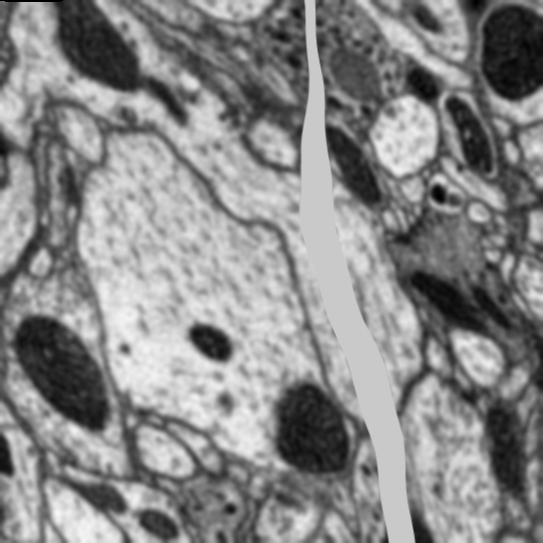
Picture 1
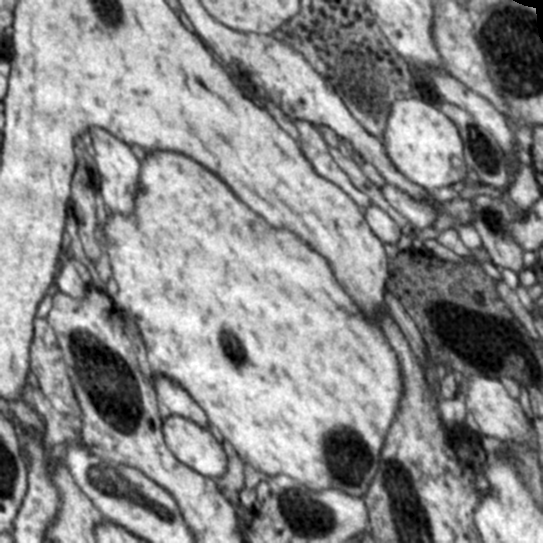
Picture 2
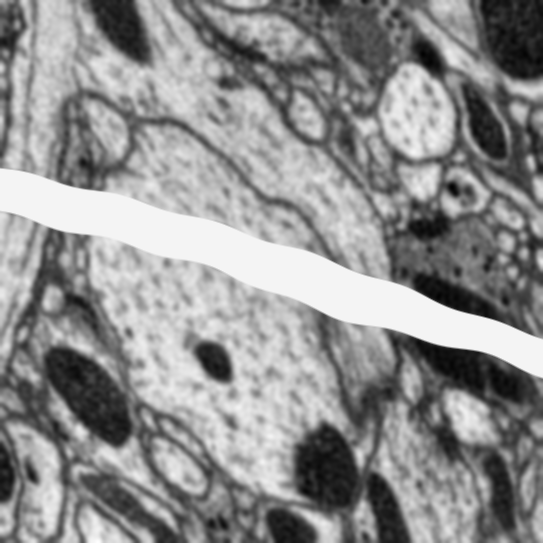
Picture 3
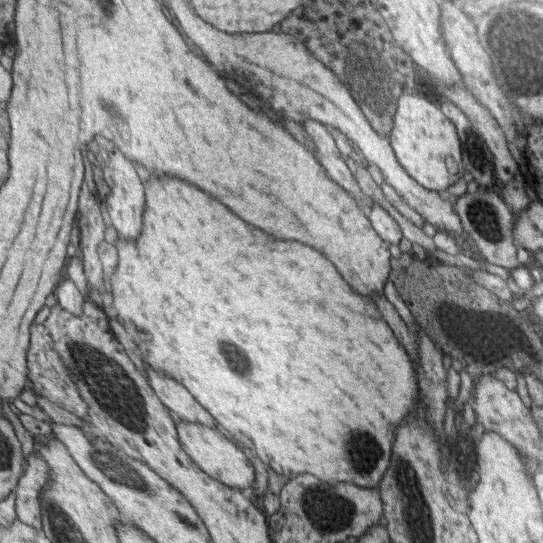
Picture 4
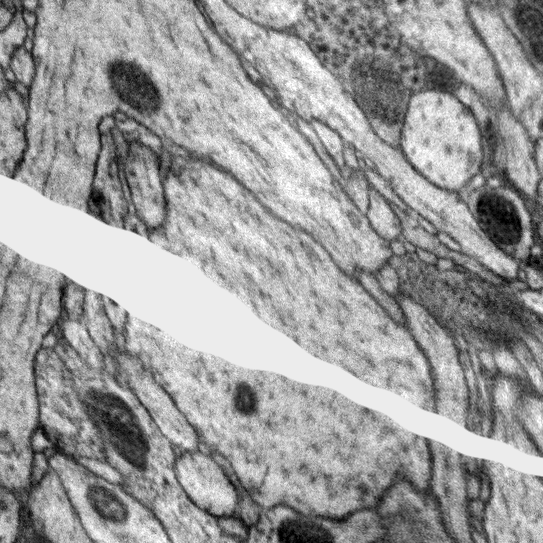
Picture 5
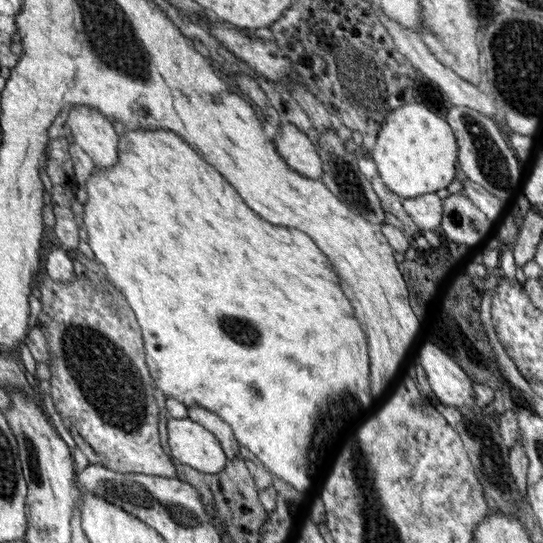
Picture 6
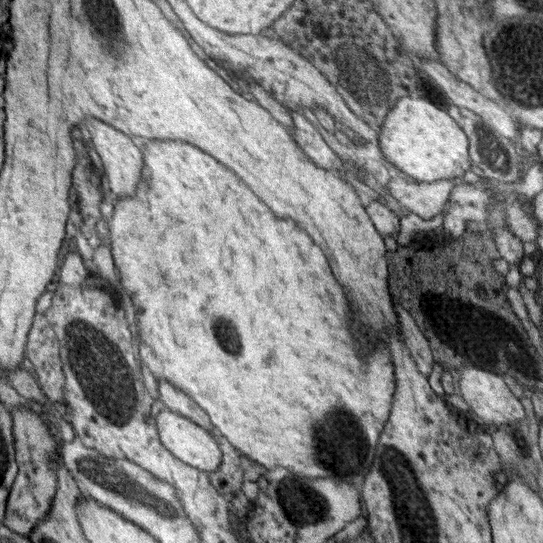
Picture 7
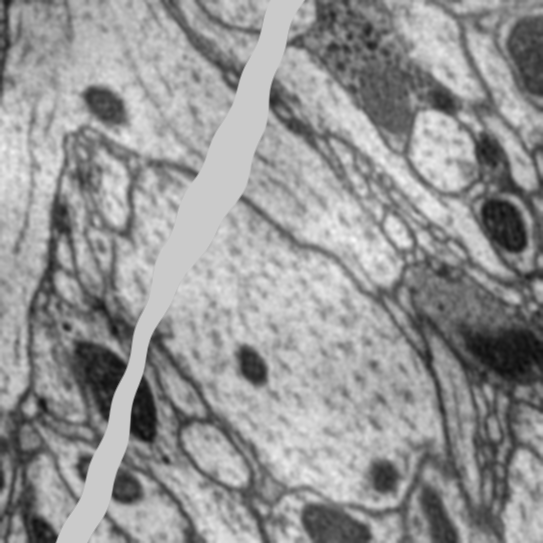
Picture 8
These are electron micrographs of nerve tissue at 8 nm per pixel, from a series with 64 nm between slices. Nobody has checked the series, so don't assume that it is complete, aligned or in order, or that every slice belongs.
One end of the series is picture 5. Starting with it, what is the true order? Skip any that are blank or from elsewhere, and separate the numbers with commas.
5, 8, 4, 2, 7, 3, 6, 1

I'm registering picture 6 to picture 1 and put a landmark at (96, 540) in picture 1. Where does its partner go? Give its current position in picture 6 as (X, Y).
(125, 541)

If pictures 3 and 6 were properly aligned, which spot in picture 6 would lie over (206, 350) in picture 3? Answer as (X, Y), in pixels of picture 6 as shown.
(238, 325)

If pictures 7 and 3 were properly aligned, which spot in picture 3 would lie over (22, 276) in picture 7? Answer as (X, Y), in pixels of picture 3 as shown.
(6, 311)

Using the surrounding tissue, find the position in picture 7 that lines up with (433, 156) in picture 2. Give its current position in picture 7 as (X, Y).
(442, 154)

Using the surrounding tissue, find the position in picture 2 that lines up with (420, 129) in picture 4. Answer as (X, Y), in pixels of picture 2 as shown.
(421, 132)

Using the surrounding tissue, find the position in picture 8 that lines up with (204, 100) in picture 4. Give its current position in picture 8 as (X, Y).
(200, 86)

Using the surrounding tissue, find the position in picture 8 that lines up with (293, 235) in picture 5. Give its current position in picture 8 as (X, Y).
(310, 260)

